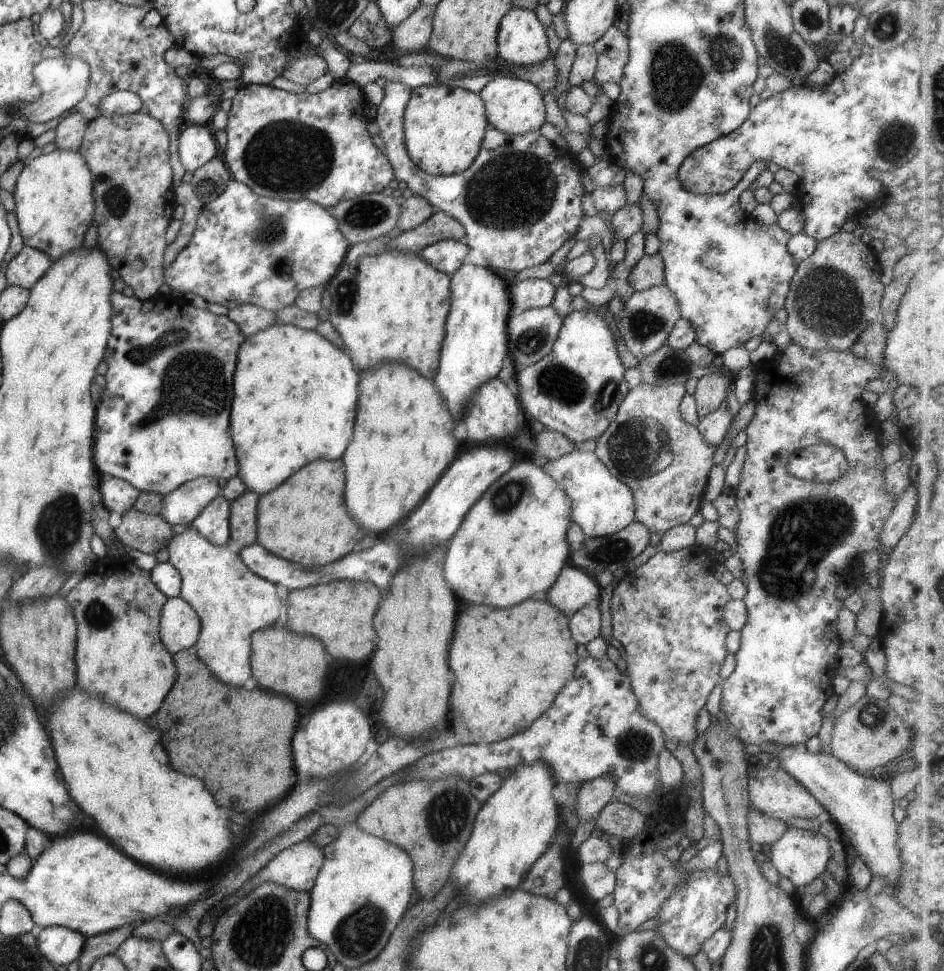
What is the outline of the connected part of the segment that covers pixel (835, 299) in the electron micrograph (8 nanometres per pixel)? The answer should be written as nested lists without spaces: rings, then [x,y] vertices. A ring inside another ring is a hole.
[[[841,230],[835,232],[819,241],[814,252],[806,260],[799,262],[785,298],[788,315],[783,329],[789,334],[792,343],[809,351],[848,350],[868,323],[881,317],[881,300],[886,285],[886,273],[870,244],[863,243],[860,237],[852,233]]]

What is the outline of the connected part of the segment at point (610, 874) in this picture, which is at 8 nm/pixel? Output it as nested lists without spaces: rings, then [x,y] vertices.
[[[600,861],[582,865],[579,877],[586,896],[594,902],[613,892],[617,881],[617,874]]]

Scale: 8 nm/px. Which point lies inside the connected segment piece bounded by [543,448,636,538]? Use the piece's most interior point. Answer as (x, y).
(601, 504)

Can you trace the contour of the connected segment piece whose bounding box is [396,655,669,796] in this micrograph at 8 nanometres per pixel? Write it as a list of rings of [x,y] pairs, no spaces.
[[[591,655],[581,658],[576,663],[576,670],[571,681],[568,681],[556,695],[552,706],[542,716],[539,716],[521,733],[482,746],[456,746],[452,750],[442,750],[438,754],[430,754],[414,762],[410,772],[406,772],[396,783],[408,783],[412,780],[438,780],[445,776],[458,775],[466,780],[472,780],[487,772],[502,772],[514,770],[523,764],[542,761],[553,768],[555,784],[564,782],[583,783],[596,777],[608,776],[616,781],[618,792],[638,796],[647,795],[655,789],[659,776],[659,752],[668,746],[663,730],[655,722],[644,718],[639,711],[639,700],[636,698],[627,675],[619,672],[616,664],[604,656],[602,659]]]

